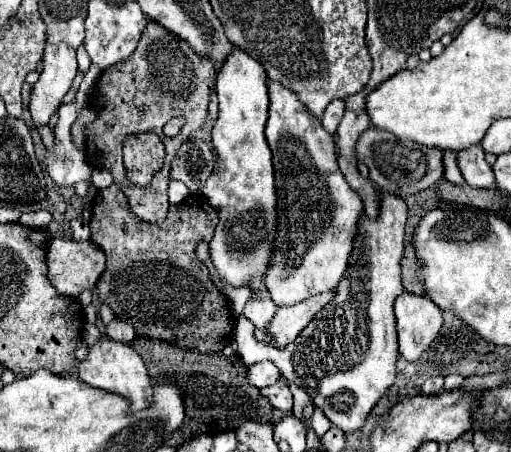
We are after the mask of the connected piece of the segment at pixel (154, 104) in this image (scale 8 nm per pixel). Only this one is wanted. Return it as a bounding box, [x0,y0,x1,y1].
[86,22,216,222]

